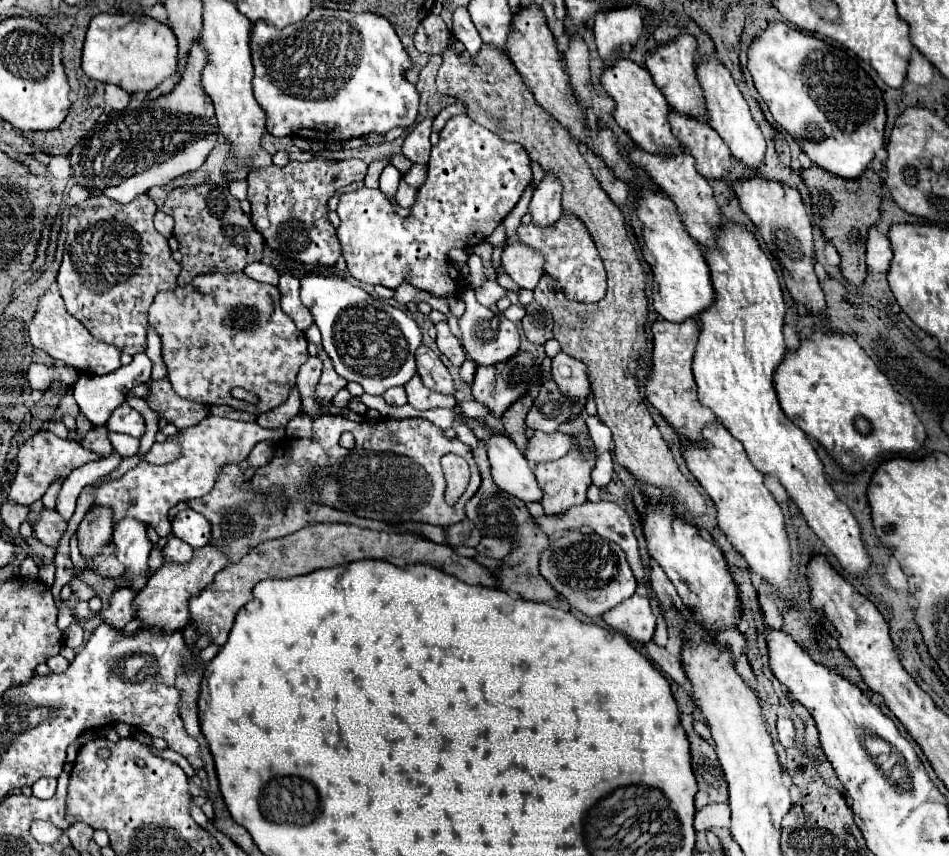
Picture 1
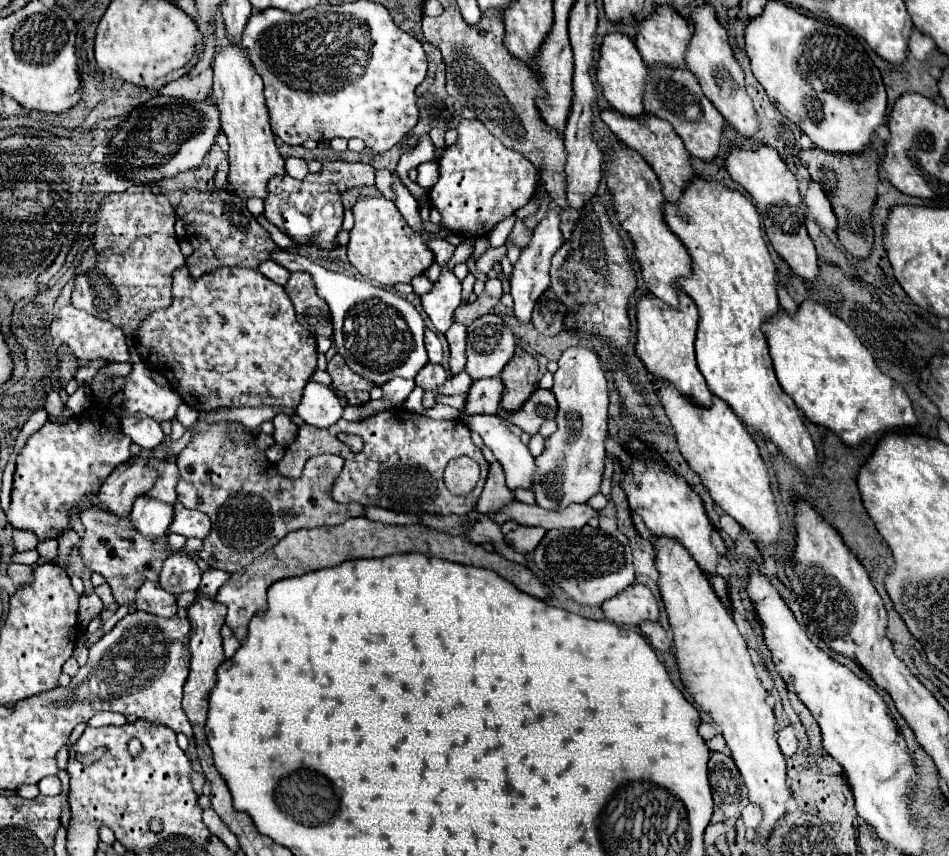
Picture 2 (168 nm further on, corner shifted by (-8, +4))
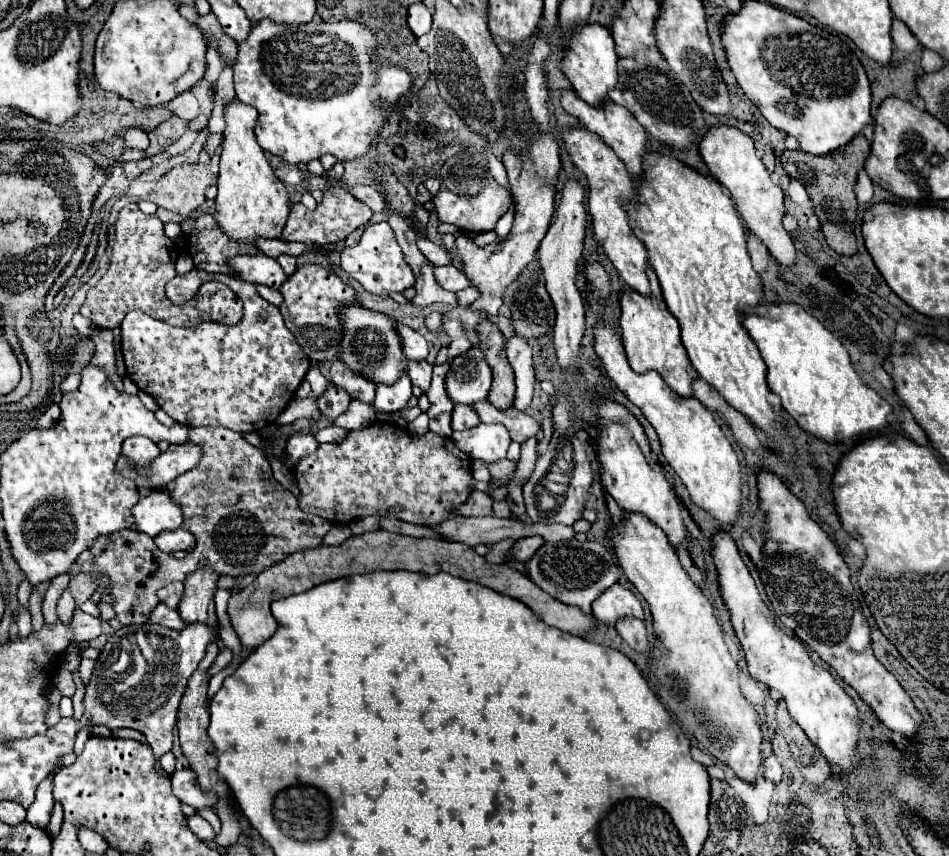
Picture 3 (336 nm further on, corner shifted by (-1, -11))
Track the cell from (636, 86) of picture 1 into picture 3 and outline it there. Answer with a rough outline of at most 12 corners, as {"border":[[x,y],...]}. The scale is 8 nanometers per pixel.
{"border":[[603,25],[579,27],[561,69],[591,107],[617,87],[615,41]]}

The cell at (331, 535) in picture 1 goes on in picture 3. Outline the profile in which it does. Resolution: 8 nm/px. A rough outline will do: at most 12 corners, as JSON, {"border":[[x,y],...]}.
{"border":[[383,529],[295,551],[229,599],[243,649],[277,629],[269,605],[357,573],[445,571],[583,637],[593,615],[473,547]]}

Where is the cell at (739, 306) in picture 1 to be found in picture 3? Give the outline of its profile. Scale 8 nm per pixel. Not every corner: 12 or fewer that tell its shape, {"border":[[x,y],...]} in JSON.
{"border":[[643,157],[631,229],[695,371],[773,435],[761,303],[719,181]]}

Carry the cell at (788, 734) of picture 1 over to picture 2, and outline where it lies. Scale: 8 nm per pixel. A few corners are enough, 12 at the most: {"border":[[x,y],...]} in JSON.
{"border":[[792,726],[778,732],[778,746],[784,756],[796,752]]}

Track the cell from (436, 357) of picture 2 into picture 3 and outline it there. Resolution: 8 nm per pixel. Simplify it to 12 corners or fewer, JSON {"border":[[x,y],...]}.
{"border":[[399,325],[405,357],[425,361],[429,345],[417,331]]}

